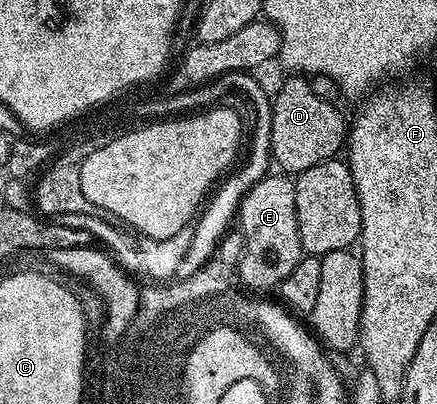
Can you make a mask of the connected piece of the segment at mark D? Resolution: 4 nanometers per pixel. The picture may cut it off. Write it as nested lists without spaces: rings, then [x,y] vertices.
[[[294,74],[282,84],[282,89],[273,93],[271,106],[272,110],[272,136],[271,136],[271,154],[273,163],[278,164],[283,173],[297,174],[316,166],[325,160],[335,159],[343,151],[348,135],[347,117],[342,117],[342,112],[338,109],[337,103],[330,103],[319,95],[314,94],[310,89],[309,79],[301,75]]]

